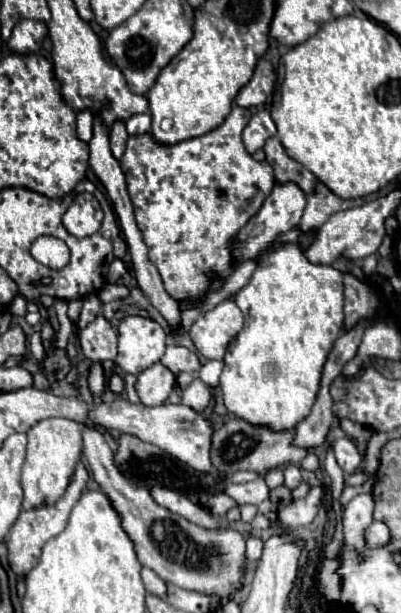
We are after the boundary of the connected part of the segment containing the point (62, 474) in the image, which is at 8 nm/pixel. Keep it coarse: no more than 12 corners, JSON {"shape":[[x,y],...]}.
{"shape":[[43,419],[29,433],[23,509],[53,505],[81,461],[81,425]]}

